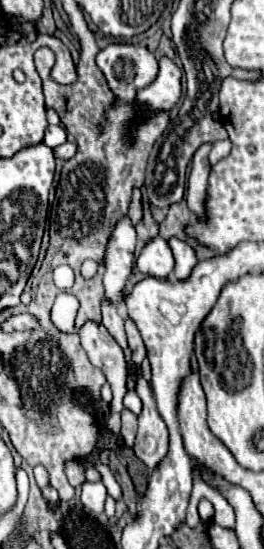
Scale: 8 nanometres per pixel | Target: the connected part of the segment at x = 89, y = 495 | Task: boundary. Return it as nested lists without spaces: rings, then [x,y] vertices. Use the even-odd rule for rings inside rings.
[[[86,482],[82,486],[80,500],[82,500],[84,512],[94,514],[94,516],[102,516],[104,514],[104,500],[106,500],[106,486],[102,482],[96,482],[96,484]]]

